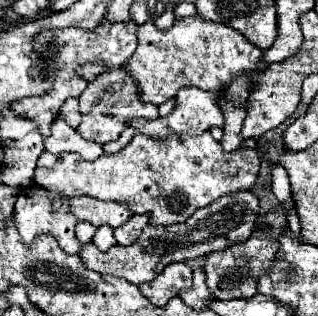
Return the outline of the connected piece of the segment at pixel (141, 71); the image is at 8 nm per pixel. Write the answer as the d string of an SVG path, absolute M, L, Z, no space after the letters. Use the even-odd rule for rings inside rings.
M201 16L175 20L171 30L159 30L151 22L139 24L137 38L139 38L137 50L123 68L131 72L133 78L137 80L141 98L145 102L159 106L165 100L173 98L175 92L183 86L197 86L203 88L205 92L215 94L219 98L217 102L225 116L221 146L225 152L239 150L245 144L245 138L241 136L241 126L243 126L243 118L247 116L247 100L235 104L235 100L227 96L227 90L237 76L247 76L249 90L251 92L255 90L259 76L269 68L269 64L265 64L263 60L265 50L255 48L255 44L251 44L245 36L235 32L235 28L219 22L203 20Z

